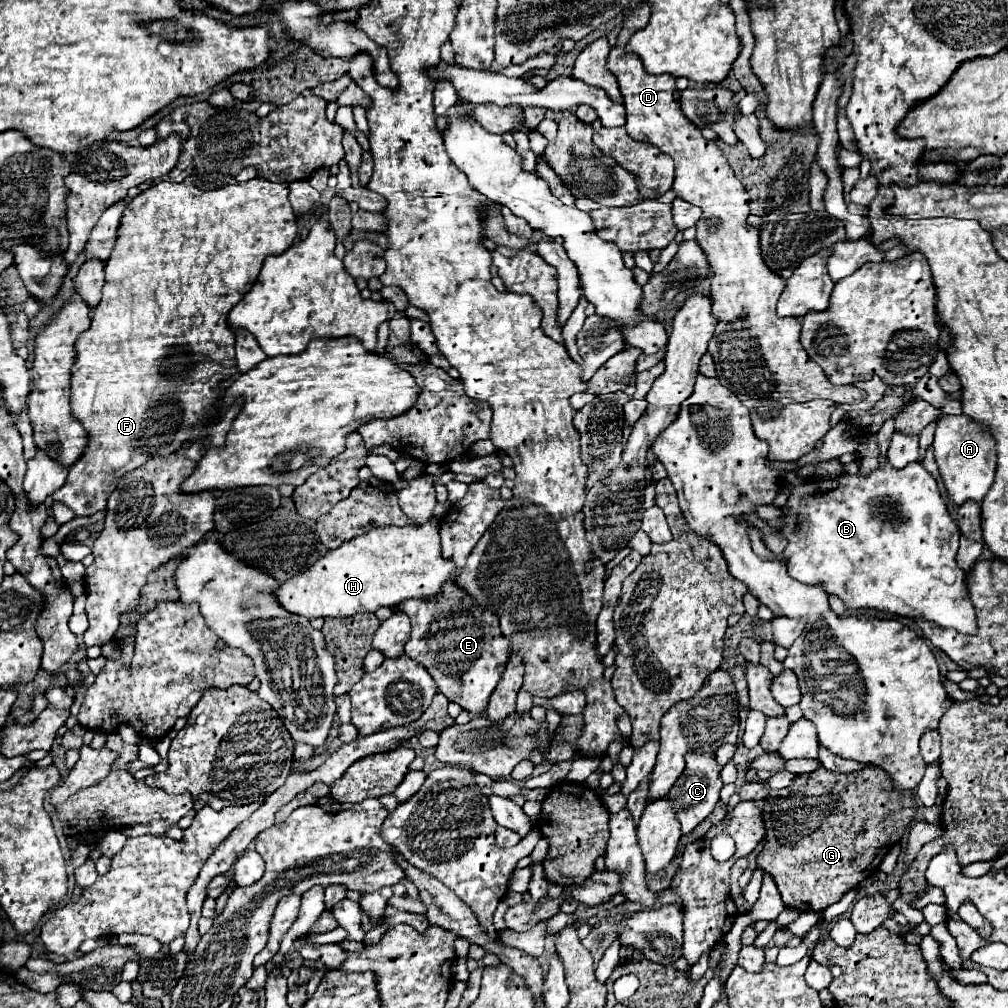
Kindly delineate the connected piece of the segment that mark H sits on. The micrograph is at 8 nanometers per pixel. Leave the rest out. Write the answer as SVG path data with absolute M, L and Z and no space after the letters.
M430 519L424 525L380 527L338 549L328 551L308 571L288 579L276 591L278 601L290 613L312 617L350 617L376 611L380 607L398 607L404 599L430 601L442 595L444 583L456 573L456 563L444 559L440 551L438 523Z

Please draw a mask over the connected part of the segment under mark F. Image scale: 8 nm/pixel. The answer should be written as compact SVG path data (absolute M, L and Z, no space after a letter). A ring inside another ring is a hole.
M214 173L214 179L210 175L206 177L198 177L198 185L186 185L186 183L158 183L152 185L150 189L146 189L142 195L130 199L120 227L118 227L118 239L116 245L112 249L110 259L106 261L104 273L106 273L106 283L102 289L102 299L96 305L96 309L92 311L92 323L90 327L80 333L78 341L76 341L76 361L72 365L72 397L70 397L70 407L72 407L72 415L74 419L78 419L82 423L82 427L88 433L88 445L84 449L84 453L80 455L80 459L76 463L70 465L66 483L52 493L54 501L60 501L64 505L68 505L76 515L94 515L96 511L106 509L106 501L110 497L110 493L116 489L118 479L122 475L126 475L128 471L134 471L138 467L142 467L148 459L152 457L166 457L170 453L174 453L184 441L204 441L208 437L208 445L214 447L222 447L224 445L224 437L228 433L232 421L234 421L240 407L242 407L242 399L238 399L234 405L230 406L224 413L213 419L215 413L210 409L223 396L223 391L219 389L220 381L232 377L234 373L238 373L236 369L236 361L234 361L234 333L228 325L228 313L230 309L250 291L250 285L256 281L260 267L264 263L264 259L268 255L278 255L282 251L286 251L294 237L296 237L296 215L290 207L288 201L288 185L286 183L272 183L266 179L250 179L244 183L236 183L232 177L228 175L218 175ZM210 421L214 421L214 427L210 428Z

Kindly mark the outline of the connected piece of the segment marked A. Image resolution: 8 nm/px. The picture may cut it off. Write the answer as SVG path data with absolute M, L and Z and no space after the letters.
M946 415L938 419L932 447L948 497L956 505L962 505L964 501L970 499L980 503L988 493L988 489L992 487L994 471L996 471L996 449L990 433L986 433L980 425L976 425L976 421L970 421L966 415L960 417Z

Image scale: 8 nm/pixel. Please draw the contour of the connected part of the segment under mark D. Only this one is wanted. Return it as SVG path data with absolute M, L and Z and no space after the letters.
M640 5L624 21L624 27L610 51L608 69L614 71L624 97L628 135L636 141L652 143L662 153L670 155L676 165L672 191L676 197L702 209L704 217L696 223L696 243L702 247L710 263L710 295L718 323L722 323L716 325L716 333L708 343L720 383L740 401L792 399L796 403L806 403L812 399L830 399L834 403L858 405L866 393L856 385L830 385L822 369L814 365L802 349L798 339L802 329L800 317L778 317L776 301L786 279L764 263L760 251L760 229L746 221L750 215L750 197L716 143L704 139L700 129L682 113L676 79L672 75L650 75L640 57L626 53L629 38L645 26L646 5Z

